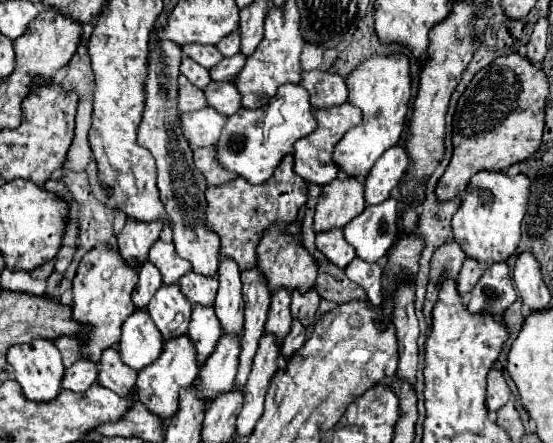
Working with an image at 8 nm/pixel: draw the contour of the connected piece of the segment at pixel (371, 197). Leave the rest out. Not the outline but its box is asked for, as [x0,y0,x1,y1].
[365,147,409,205]

